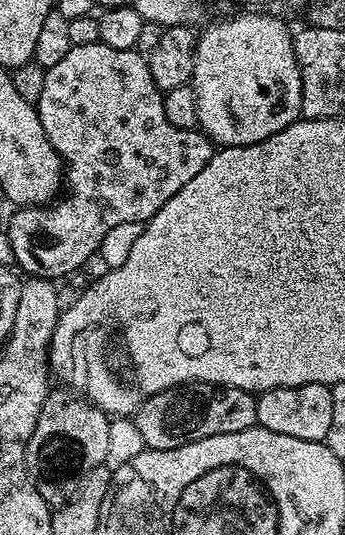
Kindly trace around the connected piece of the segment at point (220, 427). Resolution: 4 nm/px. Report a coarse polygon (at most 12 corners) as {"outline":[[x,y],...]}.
{"outline":[[196,381],[133,414],[145,448],[258,425],[258,399]]}

